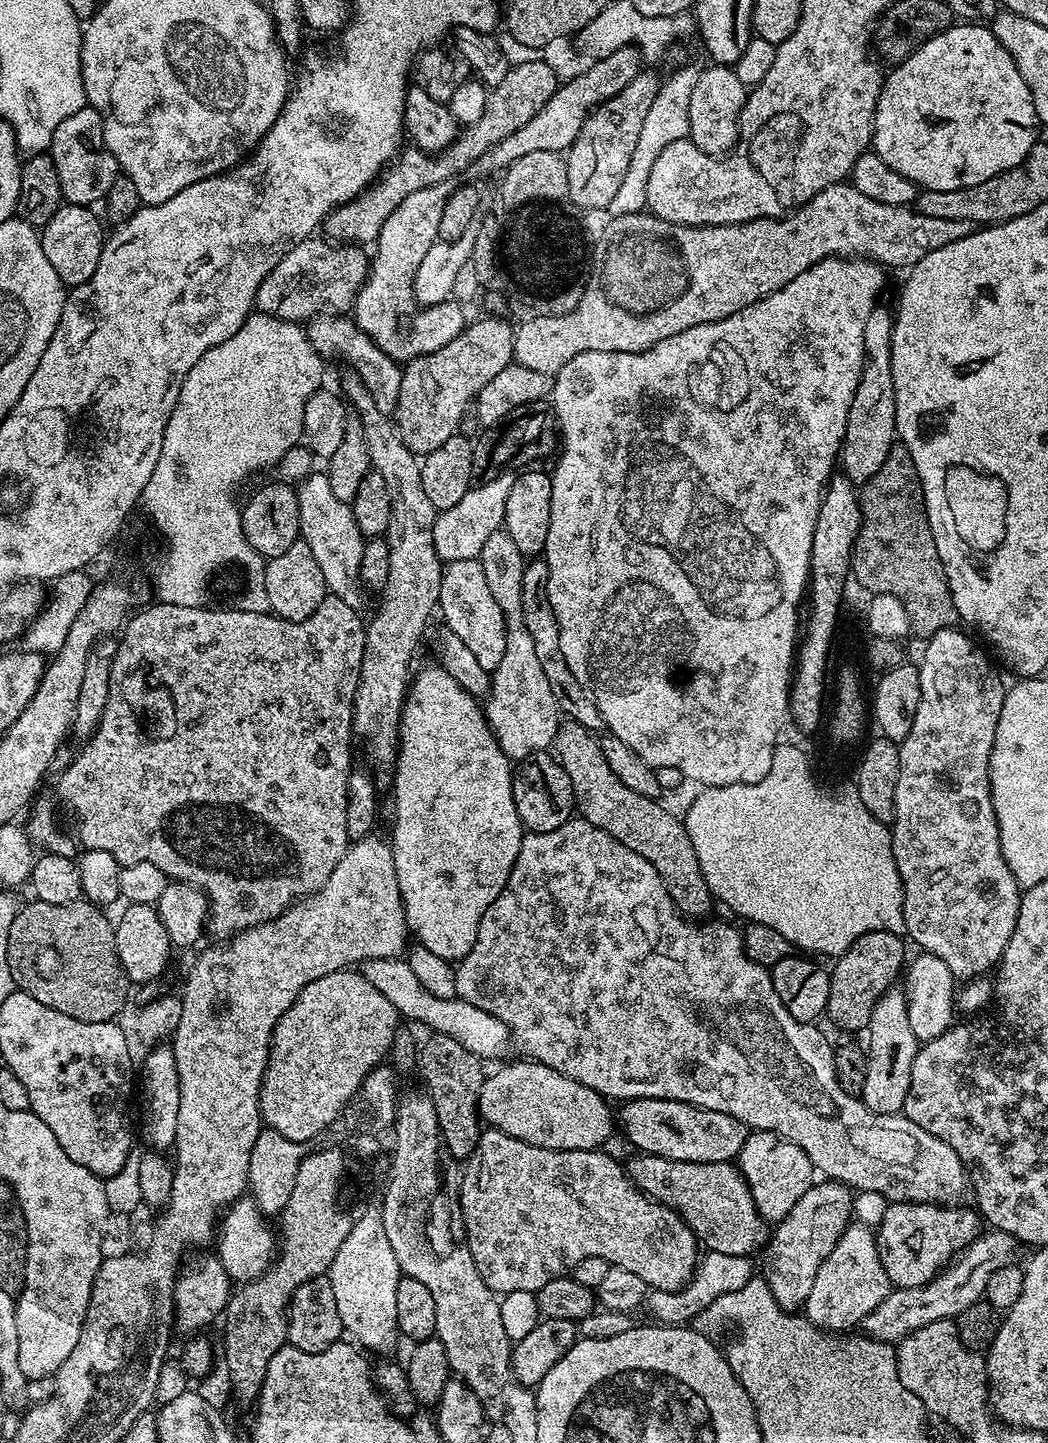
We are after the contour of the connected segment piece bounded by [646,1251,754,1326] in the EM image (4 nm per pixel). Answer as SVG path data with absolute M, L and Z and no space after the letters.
M705 1251L699 1257L694 1277L679 1292L657 1292L649 1291L646 1308L652 1311L653 1321L664 1326L684 1326L695 1321L718 1298L724 1294L734 1294L746 1286L754 1278L752 1272L753 1261L746 1256L738 1254L718 1254L717 1252Z

